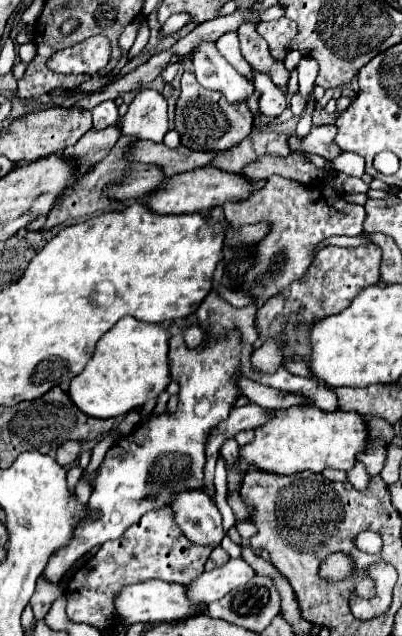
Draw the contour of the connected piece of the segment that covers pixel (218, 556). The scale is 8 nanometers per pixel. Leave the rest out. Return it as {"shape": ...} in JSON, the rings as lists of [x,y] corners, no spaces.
{"shape":[[[213,548],[209,560],[205,562],[205,570],[213,570],[217,566],[223,566],[229,560],[229,554],[223,548]]]}

